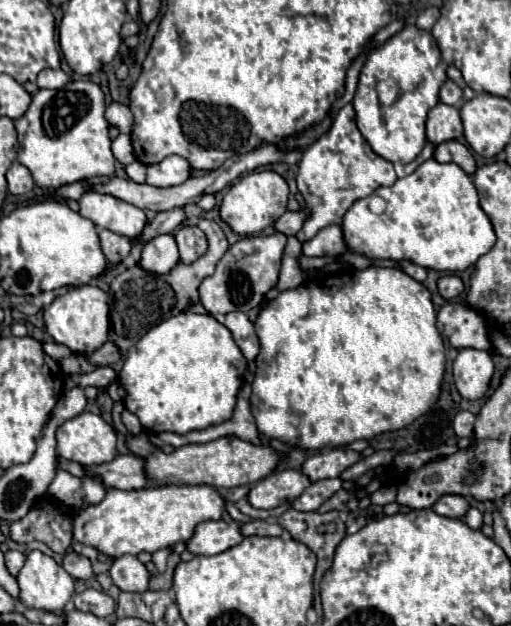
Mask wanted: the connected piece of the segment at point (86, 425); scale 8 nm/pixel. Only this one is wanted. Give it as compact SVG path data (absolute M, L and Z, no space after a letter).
M80 413L56 431L56 453L80 465L100 465L116 457L116 431L100 415Z

